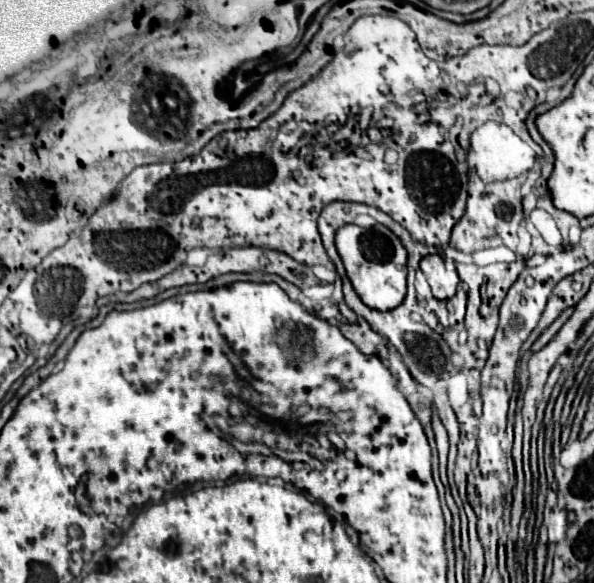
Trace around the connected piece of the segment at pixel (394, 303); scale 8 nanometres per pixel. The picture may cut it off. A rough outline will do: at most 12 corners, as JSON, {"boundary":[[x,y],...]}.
{"boundary":[[344,225],[336,249],[378,311],[406,295],[406,251],[384,225]]}

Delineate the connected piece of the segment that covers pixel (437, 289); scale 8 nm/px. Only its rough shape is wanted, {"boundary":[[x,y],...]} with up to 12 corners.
{"boundary":[[440,255],[420,261],[432,295],[450,299],[458,273]]}

